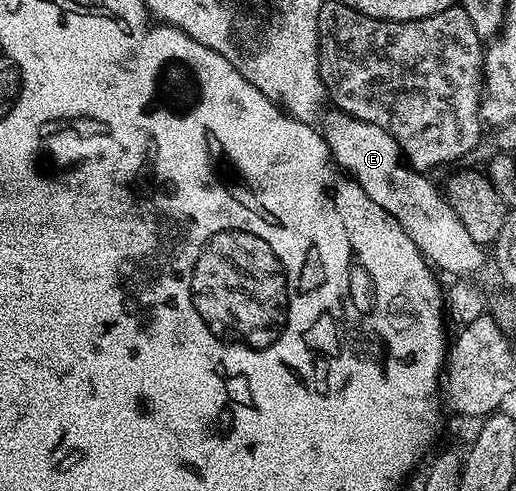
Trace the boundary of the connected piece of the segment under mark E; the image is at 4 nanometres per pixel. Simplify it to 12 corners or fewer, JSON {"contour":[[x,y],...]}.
{"contour":[[333,112],[334,163],[442,275],[484,266],[432,177],[383,128]]}

